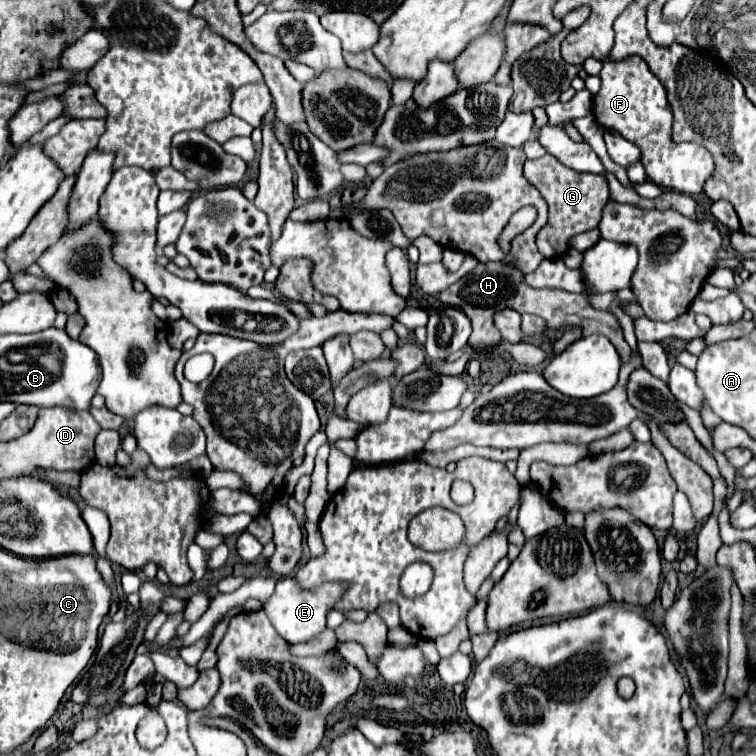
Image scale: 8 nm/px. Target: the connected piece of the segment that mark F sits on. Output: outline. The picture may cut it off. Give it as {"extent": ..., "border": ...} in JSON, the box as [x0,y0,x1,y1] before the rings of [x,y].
{"extent":[593,55,715,193],"border":[[[635,55],[621,61],[605,61],[601,69],[601,91],[593,97],[593,115],[603,129],[617,131],[641,149],[641,163],[647,177],[679,193],[701,193],[707,177],[715,171],[713,157],[699,143],[673,143],[673,113],[661,81],[647,69],[647,63]]]}

